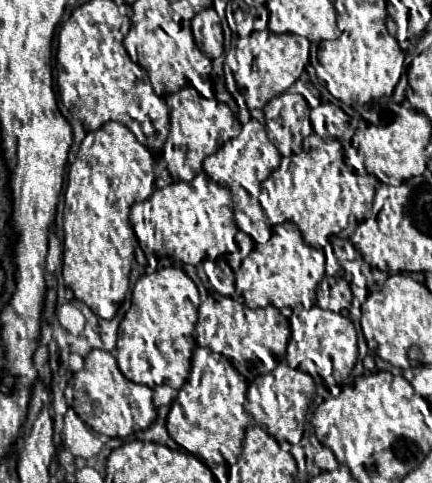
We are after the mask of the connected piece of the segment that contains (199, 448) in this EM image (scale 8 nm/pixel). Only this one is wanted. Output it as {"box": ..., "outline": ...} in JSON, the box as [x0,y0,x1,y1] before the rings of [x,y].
{"box":[166,347,254,464],"outline":[[[196,347],[192,353],[190,377],[180,387],[167,416],[166,428],[170,437],[188,453],[200,457],[206,463],[235,464],[236,455],[242,451],[244,431],[254,421],[242,407],[246,401],[246,389],[248,381],[232,367],[228,359],[224,359],[224,355],[218,355],[208,347]]]}

